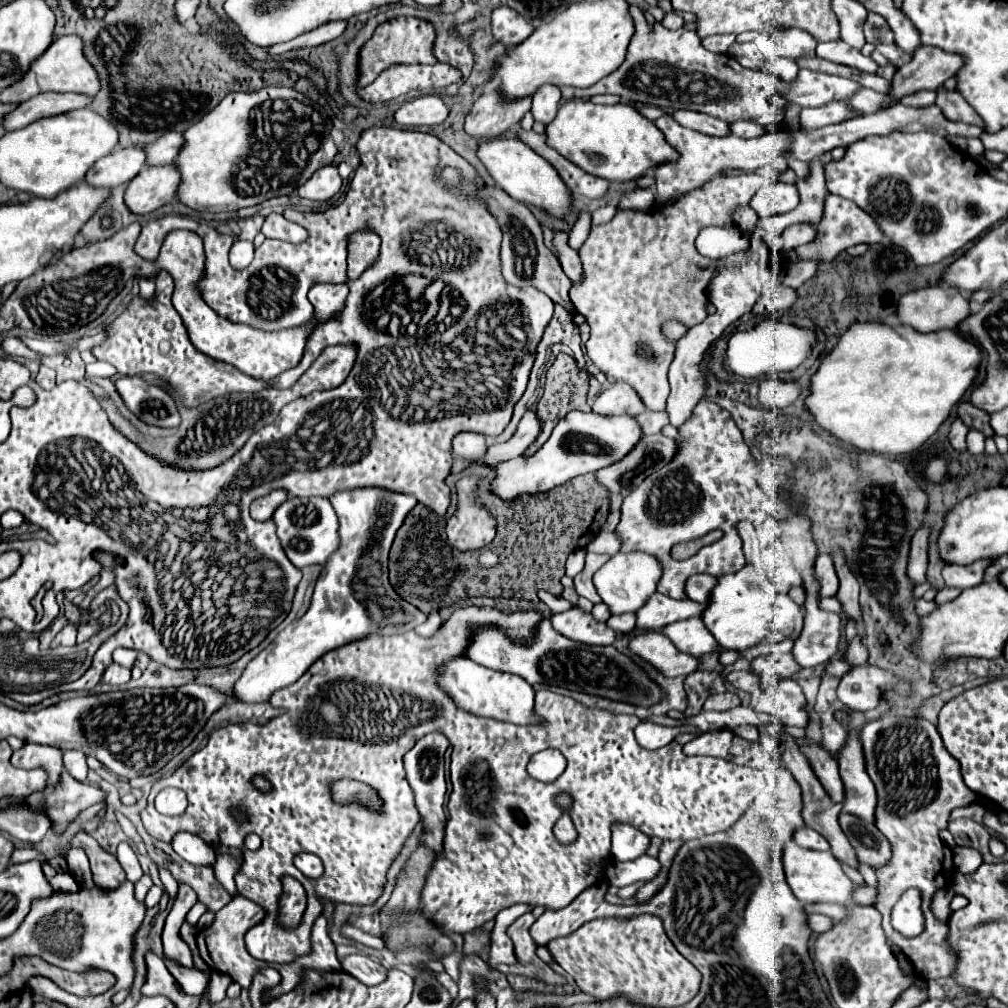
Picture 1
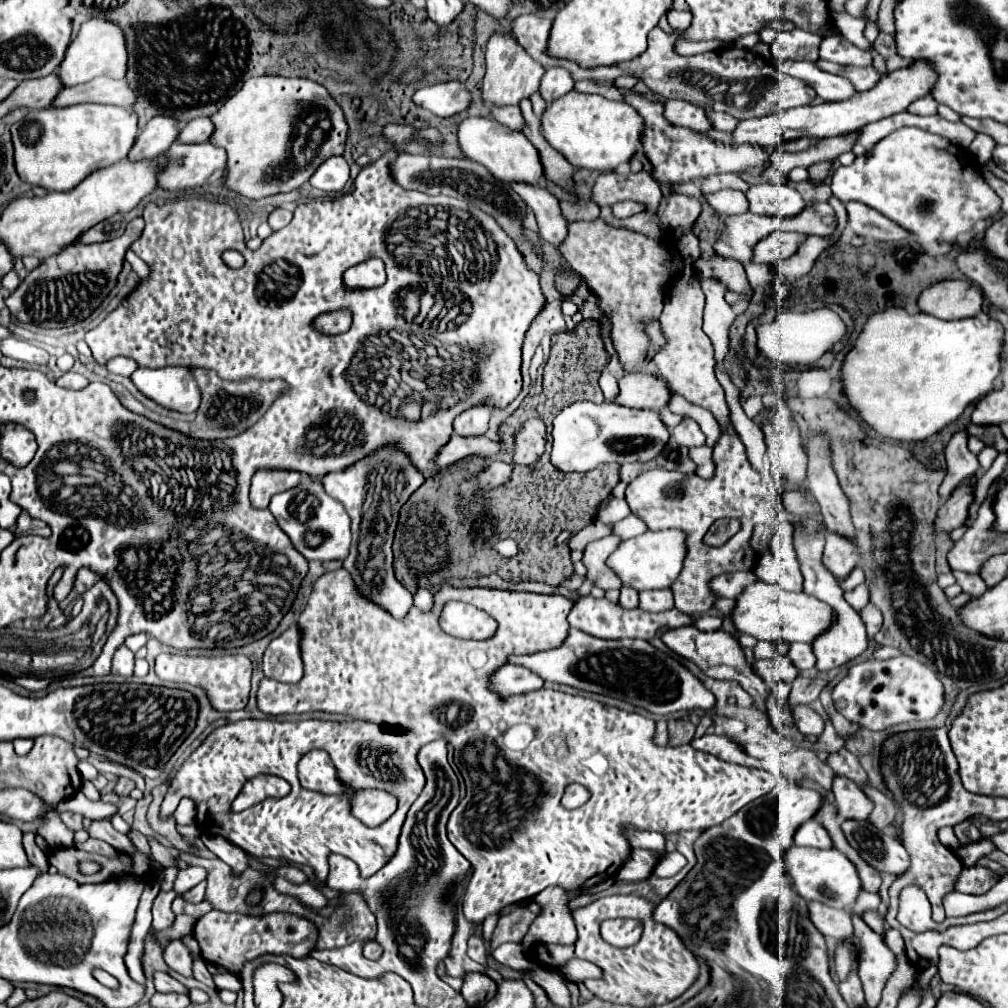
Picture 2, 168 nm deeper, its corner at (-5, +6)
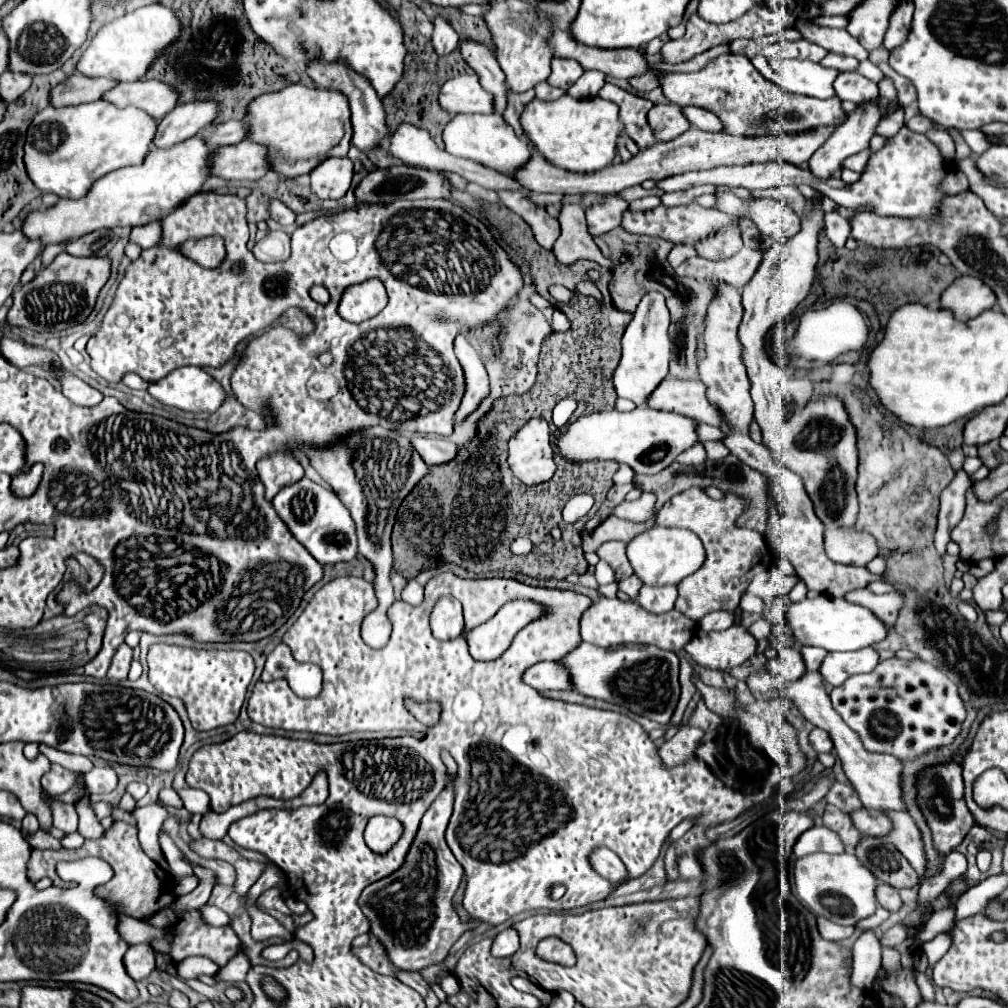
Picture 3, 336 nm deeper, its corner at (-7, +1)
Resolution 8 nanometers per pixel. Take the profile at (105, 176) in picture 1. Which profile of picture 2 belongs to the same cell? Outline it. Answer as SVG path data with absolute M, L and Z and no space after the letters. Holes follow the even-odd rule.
M166 115L154 117L134 141L134 147L130 149L128 159L142 161L142 159L158 157L176 141L176 135L178 135L178 129L172 117L166 117Z

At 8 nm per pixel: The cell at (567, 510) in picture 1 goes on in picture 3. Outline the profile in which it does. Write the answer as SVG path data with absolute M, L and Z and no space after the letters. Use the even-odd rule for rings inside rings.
M480 200L482 206L482 216L490 222L492 228L496 228L500 232L500 238L512 248L516 250L524 262L528 262L530 270L528 274L534 280L536 292L540 296L544 296L546 300L550 300L558 310L562 310L566 314L566 318L570 320L570 330L566 332L552 332L544 338L542 344L542 354L540 354L540 378L534 384L534 388L530 392L526 392L524 396L506 396L496 400L496 404L492 406L492 410L480 418L478 422L478 430L476 436L460 446L458 454L438 466L430 466L428 468L428 476L424 476L424 480L420 480L420 484L416 484L416 488L404 498L404 504L400 504L398 514L396 514L396 524L392 528L392 552L394 552L394 570L404 574L406 580L412 580L418 576L420 570L428 568L428 564L438 564L438 562L454 562L458 560L458 564L470 572L494 572L494 570L516 570L522 574L528 574L532 578L566 578L568 574L584 574L588 568L588 562L584 558L582 552L582 528L584 524L598 512L598 508L604 504L608 490L612 488L612 476L618 470L618 464L614 460L590 460L584 464L572 464L570 460L564 460L564 456L558 456L558 470L556 474L544 482L542 486L524 486L520 484L520 480L516 480L516 476L512 476L508 462L506 462L506 444L512 438L512 434L516 434L530 418L534 416L542 416L542 418L552 418L552 408L566 396L574 398L578 402L576 408L576 418L586 414L586 412L606 412L606 410L614 410L614 402L616 402L616 390L612 384L612 372L616 370L618 362L620 362L620 336L624 334L624 328L628 326L628 320L632 320L632 314L626 314L618 308L614 308L610 294L608 294L608 282L612 278L610 272L606 272L606 268L598 266L596 262L588 262L588 260L578 260L576 264L564 266L560 264L552 252L540 248L528 228L528 224L512 214L506 206L502 204L492 204L486 200ZM594 268L600 272L600 280L596 282L596 286L600 288L602 296L604 296L604 304L600 306L592 296L582 296L576 292L576 284L578 282L586 282L588 276L586 272ZM552 284L560 284L566 286L568 290L572 290L572 298L568 304L556 302L548 288ZM464 476L470 476L470 482L464 490ZM574 494L592 494L596 498L596 504L592 508L592 512L584 518L580 518L580 522L576 524L566 524L562 520L562 508L568 502L570 496ZM552 526L560 526L562 528L562 540L552 540L550 536L550 528ZM518 536L528 536L534 542L532 554L528 556L514 556L510 552L510 544L512 538Z

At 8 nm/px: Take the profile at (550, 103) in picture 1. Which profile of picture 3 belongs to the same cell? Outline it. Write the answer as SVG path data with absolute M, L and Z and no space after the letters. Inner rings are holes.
M554 58L552 60L552 74L548 76L548 82L552 86L558 86L562 90L568 90L580 76L582 76L582 66L576 64L576 60L566 60L566 58Z

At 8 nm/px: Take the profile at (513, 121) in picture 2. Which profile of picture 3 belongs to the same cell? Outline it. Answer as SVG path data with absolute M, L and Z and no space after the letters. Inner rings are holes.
M468 38L460 44L460 54L468 62L468 66L476 72L484 90L488 90L494 96L494 112L498 112L498 114L504 112L508 86L506 86L504 72L496 60L494 50L482 42Z

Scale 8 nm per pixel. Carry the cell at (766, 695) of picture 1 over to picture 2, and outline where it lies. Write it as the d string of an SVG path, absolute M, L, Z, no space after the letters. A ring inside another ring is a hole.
M794 705L794 721L802 735L820 735L824 731L824 719L810 705Z

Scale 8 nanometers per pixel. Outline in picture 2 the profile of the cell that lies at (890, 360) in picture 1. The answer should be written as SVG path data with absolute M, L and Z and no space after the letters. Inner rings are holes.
M900 307L878 311L868 317L854 347L844 357L842 393L858 417L884 439L924 441L958 419L974 399L994 389L994 379L1000 373L998 353L1002 351L1002 333L1002 325L994 319L988 323L976 317L942 321L926 313L910 315Z

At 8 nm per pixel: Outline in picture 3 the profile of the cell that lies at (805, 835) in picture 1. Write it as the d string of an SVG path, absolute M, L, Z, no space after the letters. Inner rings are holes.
M814 826L810 830L806 830L794 844L794 854L798 858L812 854L812 852L828 852L828 854L840 854L844 852L844 844L842 840L836 836L836 832L832 832L826 826Z

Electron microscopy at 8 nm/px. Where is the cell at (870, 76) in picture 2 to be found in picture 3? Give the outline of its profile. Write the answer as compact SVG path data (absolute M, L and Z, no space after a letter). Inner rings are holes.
M842 72L834 82L834 90L840 100L850 100L856 104L878 98L878 86L856 72Z

